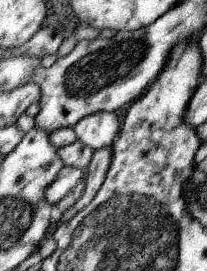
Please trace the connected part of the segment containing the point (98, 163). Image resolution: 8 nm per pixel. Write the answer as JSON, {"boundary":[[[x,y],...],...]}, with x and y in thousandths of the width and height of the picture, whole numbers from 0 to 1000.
{"boundary":[[[507,539],[473,554],[449,554],[435,598],[420,609],[425,631],[406,653],[406,701],[382,734],[324,779],[300,786],[280,823],[300,827],[343,808],[396,764],[411,764],[449,723],[469,712],[488,672],[502,664],[507,635],[527,616],[536,579],[536,542]]]}

